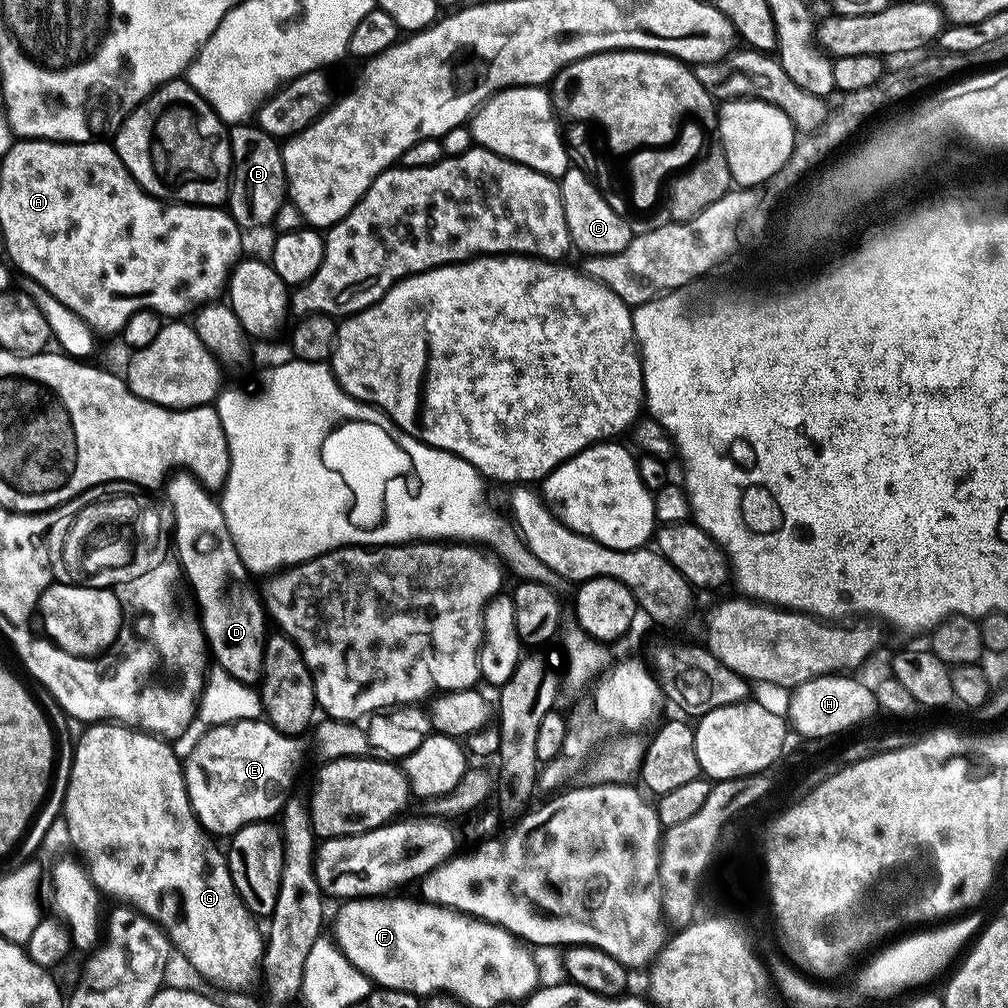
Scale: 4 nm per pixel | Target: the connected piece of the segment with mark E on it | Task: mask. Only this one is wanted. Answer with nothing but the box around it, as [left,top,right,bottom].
[182,718,304,836]

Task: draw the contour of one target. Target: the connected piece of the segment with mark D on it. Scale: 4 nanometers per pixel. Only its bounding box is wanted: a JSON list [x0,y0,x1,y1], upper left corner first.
[167,470,266,685]

